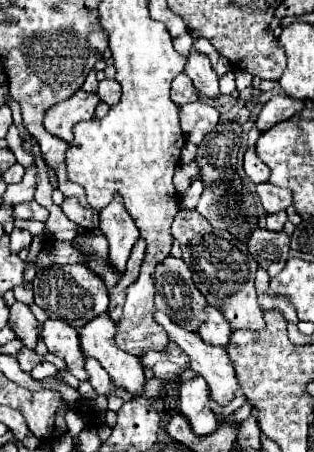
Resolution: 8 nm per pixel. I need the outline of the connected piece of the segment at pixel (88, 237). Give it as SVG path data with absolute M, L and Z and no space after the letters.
M79 232L73 238L73 246L81 252L81 264L95 272L99 278L103 276L107 288L113 288L123 278L123 272L117 272L109 262L109 244L103 234Z

